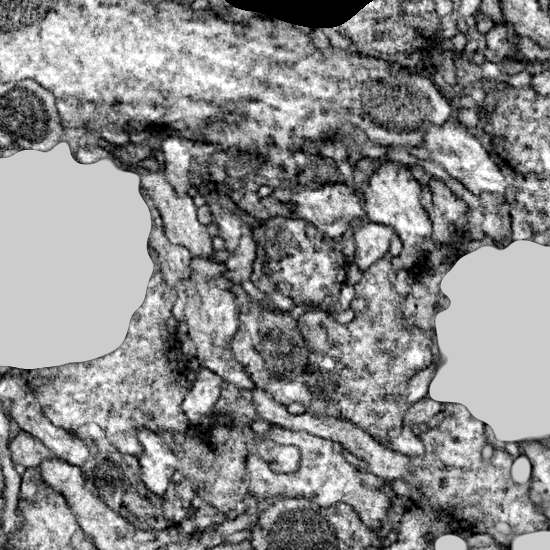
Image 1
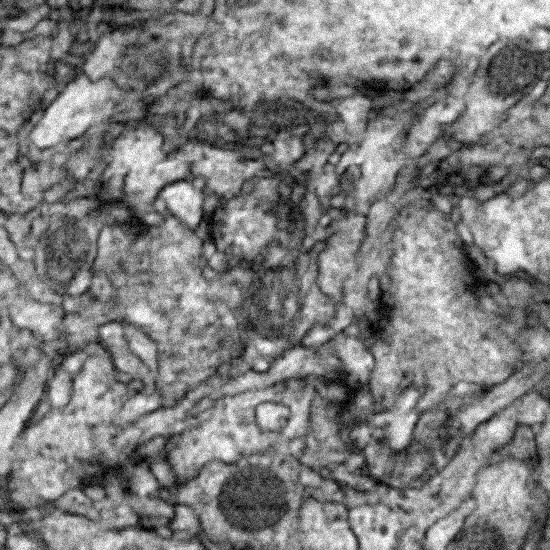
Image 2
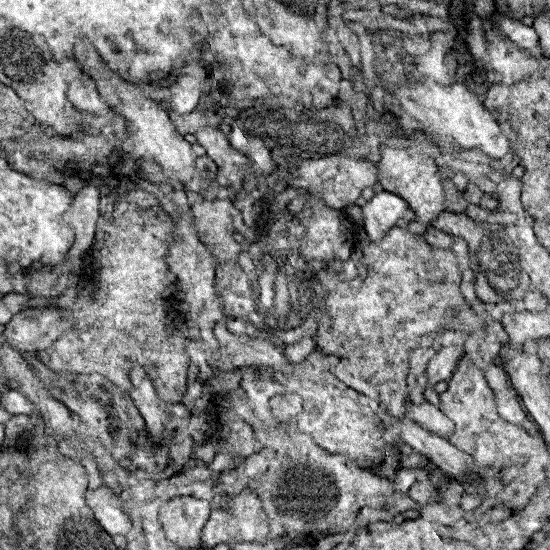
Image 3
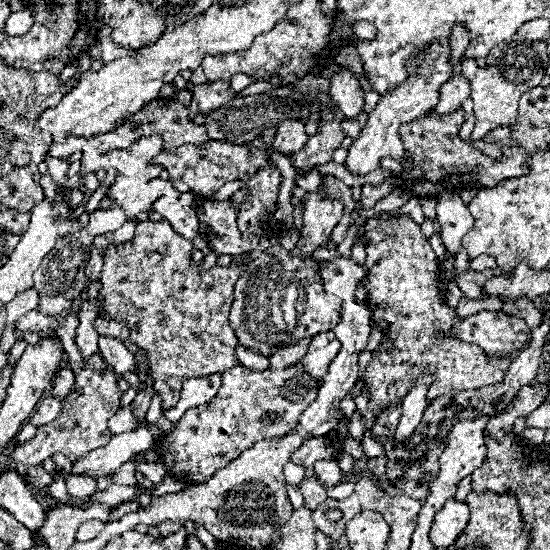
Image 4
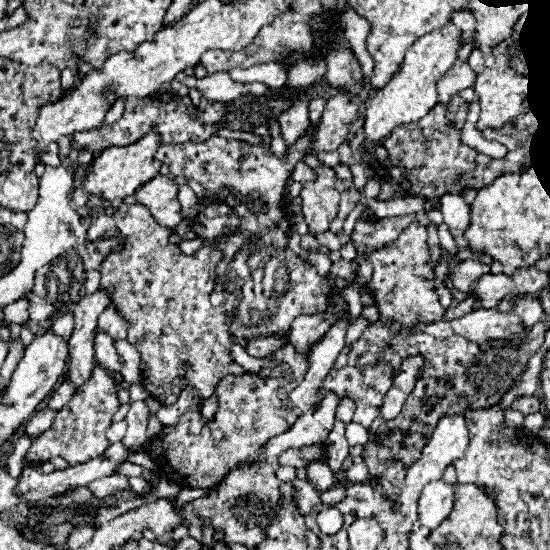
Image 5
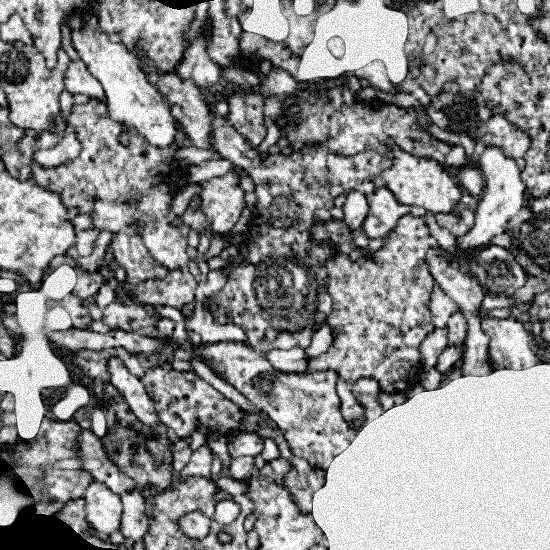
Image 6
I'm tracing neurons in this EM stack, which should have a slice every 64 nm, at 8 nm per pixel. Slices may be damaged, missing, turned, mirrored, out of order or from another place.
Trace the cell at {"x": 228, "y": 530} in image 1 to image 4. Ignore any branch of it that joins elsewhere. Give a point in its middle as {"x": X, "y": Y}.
{"x": 293, "y": 475}

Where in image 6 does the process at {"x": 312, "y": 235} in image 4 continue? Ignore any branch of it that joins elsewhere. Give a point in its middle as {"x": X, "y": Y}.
{"x": 221, "y": 199}

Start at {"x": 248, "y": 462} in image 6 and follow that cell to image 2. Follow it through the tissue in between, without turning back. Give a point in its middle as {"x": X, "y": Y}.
{"x": 343, "y": 475}

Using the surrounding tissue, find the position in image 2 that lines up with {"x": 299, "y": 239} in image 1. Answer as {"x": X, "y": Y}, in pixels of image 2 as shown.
{"x": 257, "y": 196}

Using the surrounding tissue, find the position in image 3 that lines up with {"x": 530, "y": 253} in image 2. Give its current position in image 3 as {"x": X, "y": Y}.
{"x": 27, "y": 244}

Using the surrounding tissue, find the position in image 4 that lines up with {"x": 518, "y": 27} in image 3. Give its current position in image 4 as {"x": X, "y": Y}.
{"x": 26, "y": 13}

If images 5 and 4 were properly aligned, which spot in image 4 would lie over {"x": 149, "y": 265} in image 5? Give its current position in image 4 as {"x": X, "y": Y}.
{"x": 150, "y": 260}

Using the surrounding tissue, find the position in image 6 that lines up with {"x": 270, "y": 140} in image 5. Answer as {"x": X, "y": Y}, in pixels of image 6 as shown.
{"x": 271, "y": 150}

